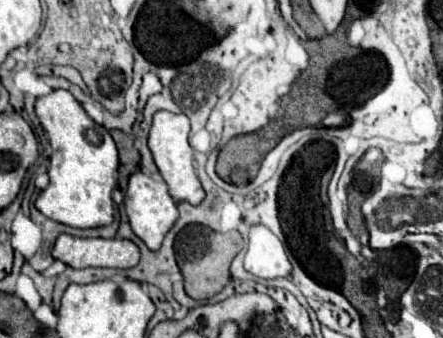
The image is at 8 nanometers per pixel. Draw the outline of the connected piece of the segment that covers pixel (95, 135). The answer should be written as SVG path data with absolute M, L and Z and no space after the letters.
M63 89L39 97L35 103L35 113L53 149L49 159L49 185L39 193L35 207L45 217L69 227L91 229L111 225L111 193L117 187L119 157L109 131L93 123L89 115L83 111L83 107L75 101L75 97Z

